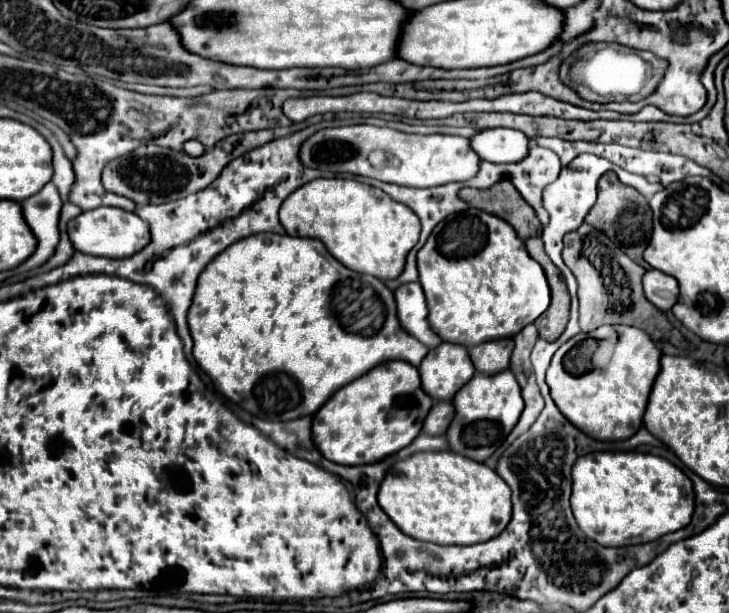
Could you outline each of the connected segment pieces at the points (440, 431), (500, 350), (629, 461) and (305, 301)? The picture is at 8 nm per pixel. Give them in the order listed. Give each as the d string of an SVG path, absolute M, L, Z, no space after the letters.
M438 401L432 405L430 413L422 423L422 433L426 435L444 435L454 417L454 407L448 401Z
M496 339L496 341L486 341L476 347L470 347L468 355L478 373L494 375L508 369L512 349L514 349L512 339Z
M594 451L576 459L572 467L572 513L586 537L604 547L626 547L648 543L690 523L694 511L692 481L670 461L636 451Z
M258 233L252 237L246 237L244 241L232 243L224 253L216 255L208 267L200 273L198 285L192 297L192 305L188 309L188 325L190 325L190 335L194 339L194 359L202 367L204 373L212 379L214 387L224 393L232 403L240 405L248 413L260 417L260 419L270 419L270 421L290 421L296 417L312 415L316 409L320 409L334 391L340 387L348 385L356 377L364 375L368 369L392 361L392 359L402 359L412 365L420 365L420 361L426 357L428 347L416 341L412 335L408 335L396 317L396 303L392 291L376 277L372 275L362 275L356 273L348 267L344 267L340 261L336 261L328 249L324 247L322 241L310 239L310 237L290 237L290 235L278 235L278 233Z

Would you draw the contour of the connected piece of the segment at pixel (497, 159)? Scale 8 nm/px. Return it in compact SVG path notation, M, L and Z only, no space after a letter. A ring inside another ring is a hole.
M484 129L472 139L480 159L490 163L518 163L528 157L530 139L516 129Z

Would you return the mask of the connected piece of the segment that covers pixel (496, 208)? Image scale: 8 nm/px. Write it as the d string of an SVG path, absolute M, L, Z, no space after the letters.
M500 181L490 189L470 189L464 187L460 193L460 199L476 209L484 209L486 213L492 213L504 221L508 221L520 239L540 237L542 225L536 221L536 215L532 207L520 197L520 193L514 189L510 181Z

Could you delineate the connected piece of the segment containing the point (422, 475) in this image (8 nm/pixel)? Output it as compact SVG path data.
M450 451L416 453L394 463L380 483L378 505L402 533L438 545L488 541L500 535L512 511L510 489L496 471Z

